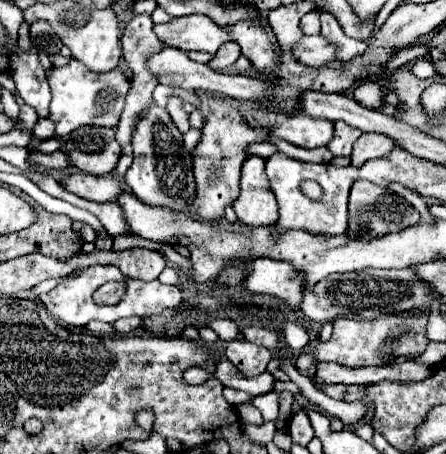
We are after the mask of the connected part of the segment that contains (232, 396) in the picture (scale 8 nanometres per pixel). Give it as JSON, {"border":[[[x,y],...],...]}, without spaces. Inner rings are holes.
{"border":[[[224,388],[224,398],[232,404],[232,406],[238,406],[242,402],[250,402],[250,396],[246,392],[240,392],[240,390],[234,390],[234,388]]]}

